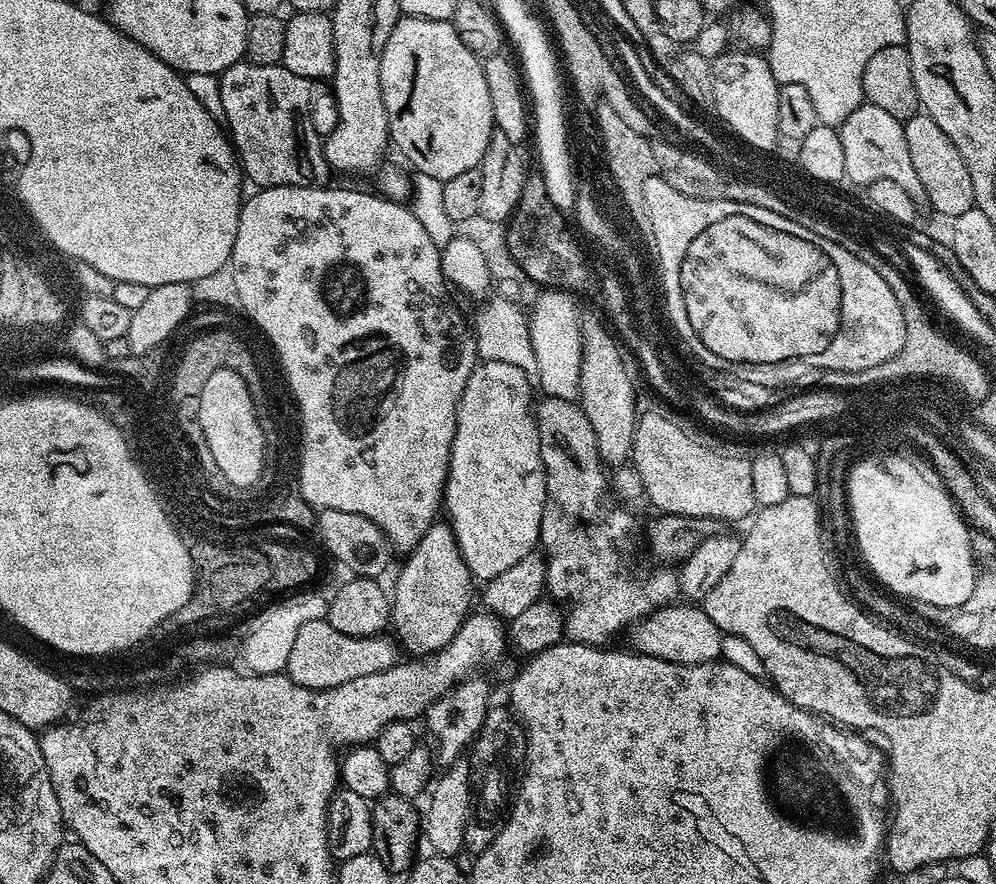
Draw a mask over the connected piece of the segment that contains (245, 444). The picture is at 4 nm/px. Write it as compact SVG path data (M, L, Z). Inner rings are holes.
M222 368L210 374L202 389L200 407L195 414L202 418L202 434L208 435L210 451L216 452L218 467L224 468L224 476L235 484L252 484L256 472L260 472L260 428L252 420L251 392L240 392L246 387L234 370Z

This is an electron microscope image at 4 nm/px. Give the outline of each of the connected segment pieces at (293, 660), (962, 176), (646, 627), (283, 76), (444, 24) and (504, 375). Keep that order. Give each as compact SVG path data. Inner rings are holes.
M327 619L306 622L294 638L286 674L298 686L307 688L337 688L342 682L354 682L354 678L366 678L366 674L378 674L390 670L402 656L402 648L388 634L352 637L336 630ZM393 640L393 641L392 641Z
M927 114L912 116L909 120L903 121L903 126L906 134L906 146L910 149L910 158L914 170L922 182L927 207L932 207L938 215L945 216L945 218L966 214L966 210L970 210L974 206L974 186L970 183L970 174L966 171L966 162L962 162L962 154L958 154L954 142L950 142L950 138L946 138L946 133L938 127L938 122L934 122L934 118L930 118Z
M677 602L659 608L645 620L632 625L631 636L631 647L642 656L662 658L675 664L711 664L721 659L723 635L720 628L710 622L703 607L692 602Z
M241 62L230 66L226 71L219 73L222 107L225 110L226 131L231 139L232 146L236 150L236 158L242 169L243 175L248 176L256 183L257 189L273 188L274 186L302 186L303 188L323 188L329 183L328 175L330 169L328 167L328 159L324 157L324 146L321 137L316 137L316 128L312 125L312 120L308 117L308 107L312 104L312 88L313 81L302 78L298 74L294 74L290 70L284 68L283 63L271 64L270 66L262 66L261 64L250 64Z
M404 16L397 20L386 46L382 50L382 62L380 63L380 85L382 86L382 102L386 106L386 118L388 119L388 135L391 143L400 147L400 152L421 172L424 176L433 176L436 182L443 182L464 173L471 168L479 168L484 161L486 146L490 146L490 138L494 131L494 110L490 106L490 90L486 90L486 74L481 57L476 56L458 38L456 28L447 20L427 20L417 16Z
M480 360L466 382L466 390L462 390L462 398L456 411L456 433L448 463L448 481L444 484L443 507L446 509L447 523L451 524L457 538L457 544L461 548L461 558L465 560L473 577L480 582L492 580L498 574L502 574L502 570L510 570L510 566L514 566L514 562L522 562L522 558L526 558L526 554L537 551L540 542L542 510L546 506L546 474L544 473L544 463L538 442L532 388L534 392L534 384L529 373L523 372L519 366L511 365L508 362Z

